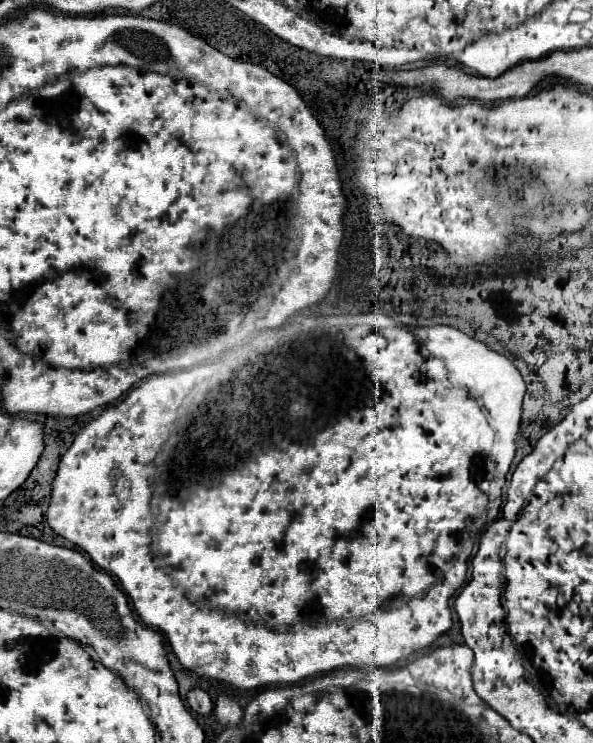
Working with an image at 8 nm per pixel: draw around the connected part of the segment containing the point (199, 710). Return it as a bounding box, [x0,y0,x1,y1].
[186,688,212,714]

